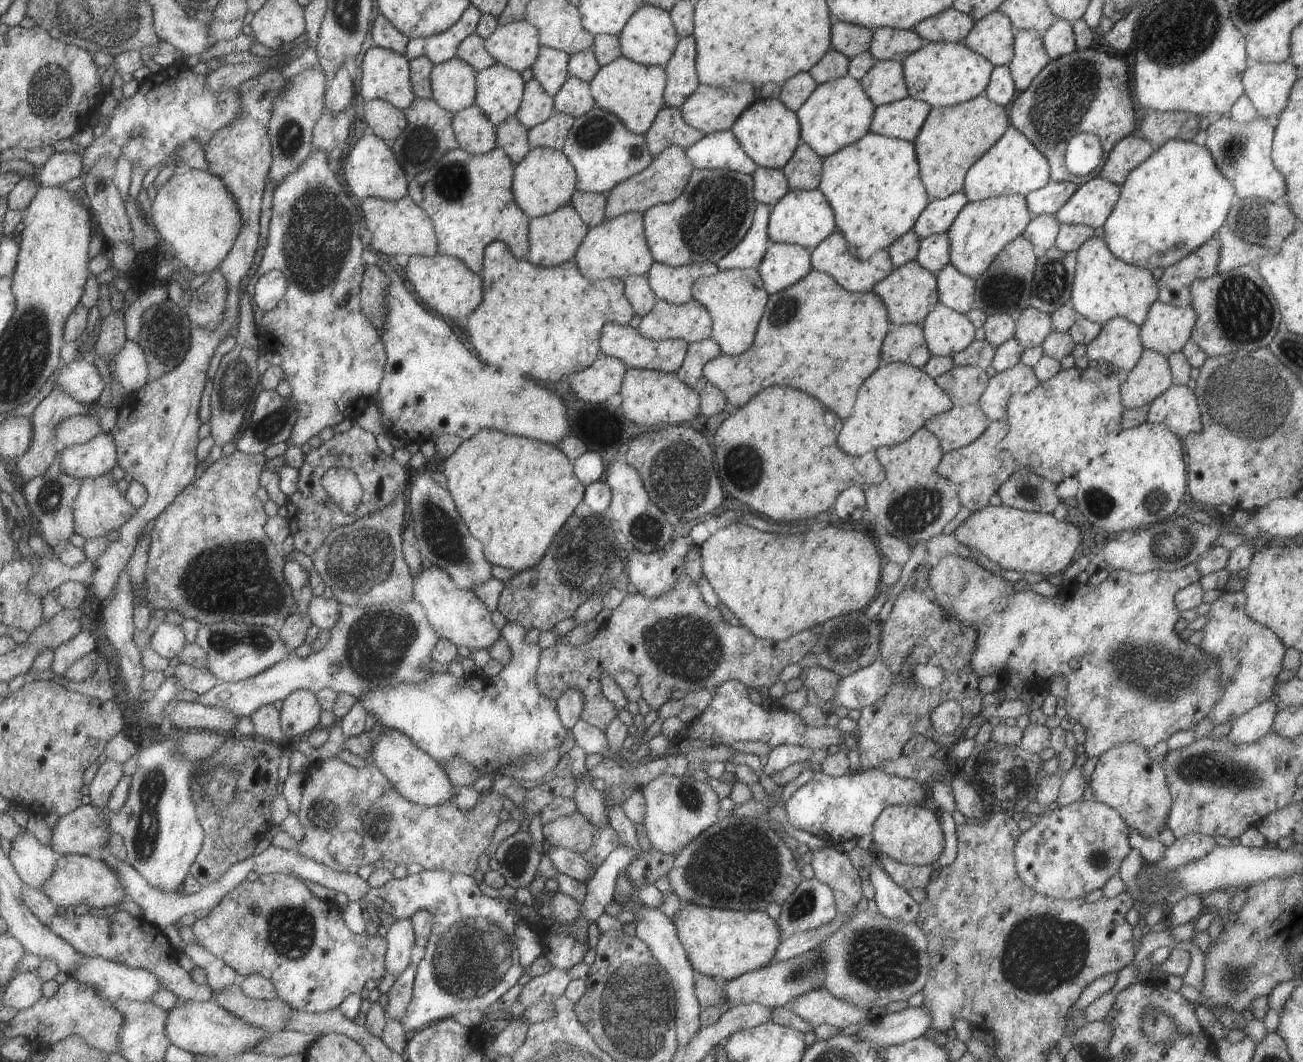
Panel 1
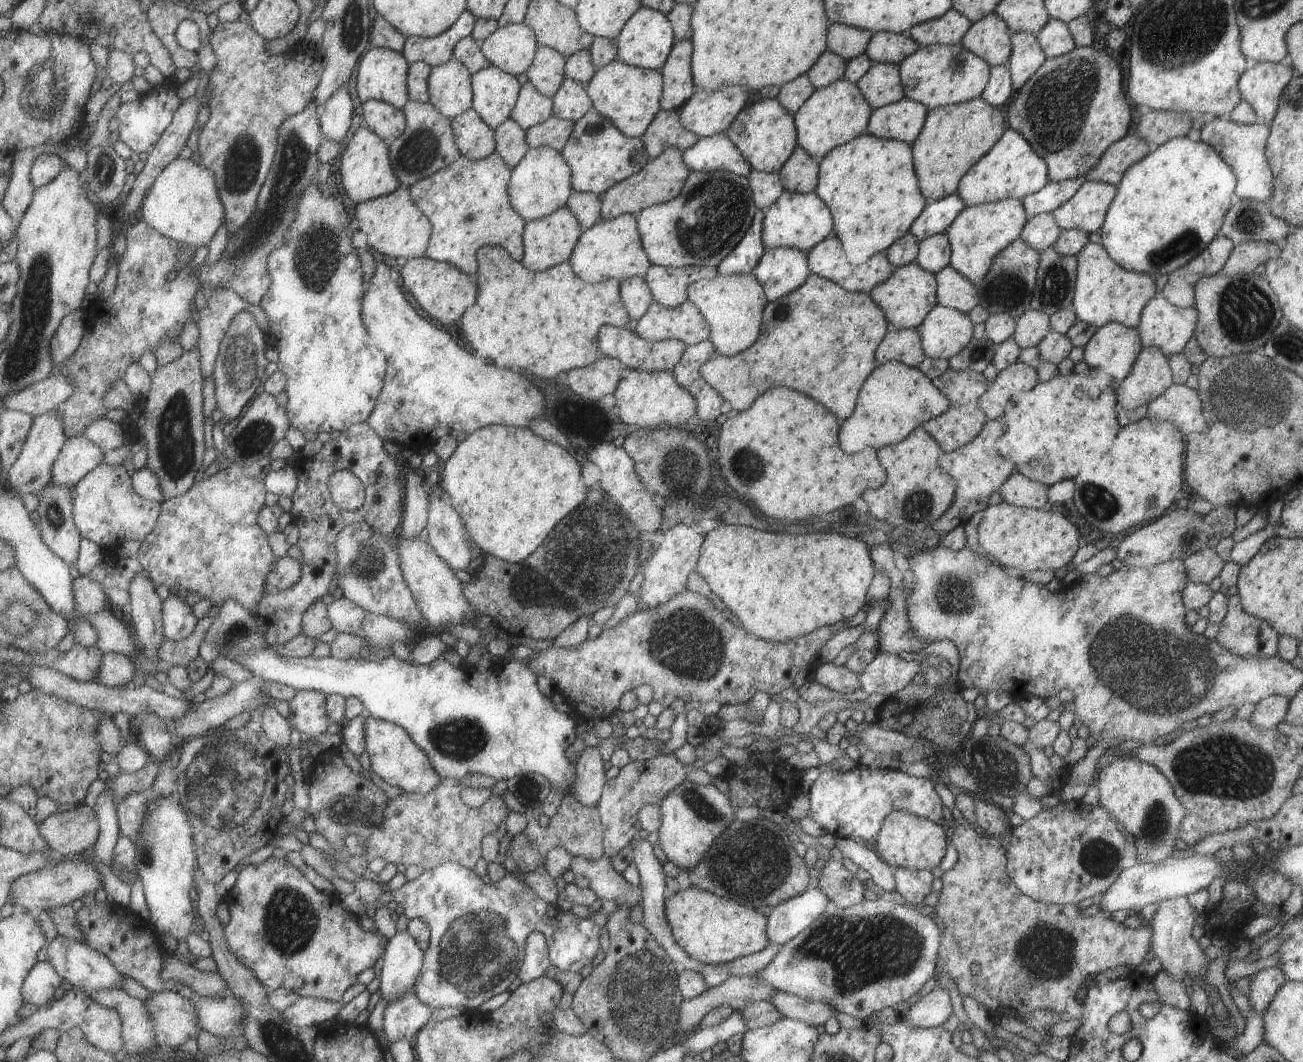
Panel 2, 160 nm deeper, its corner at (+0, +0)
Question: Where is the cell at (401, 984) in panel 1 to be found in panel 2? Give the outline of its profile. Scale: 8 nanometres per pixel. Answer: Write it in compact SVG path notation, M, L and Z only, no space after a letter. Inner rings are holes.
M405 993L383 1008L382 1030L388 1044L398 1040L412 1042L417 1031L430 1019L430 1008L423 1004L413 993Z

